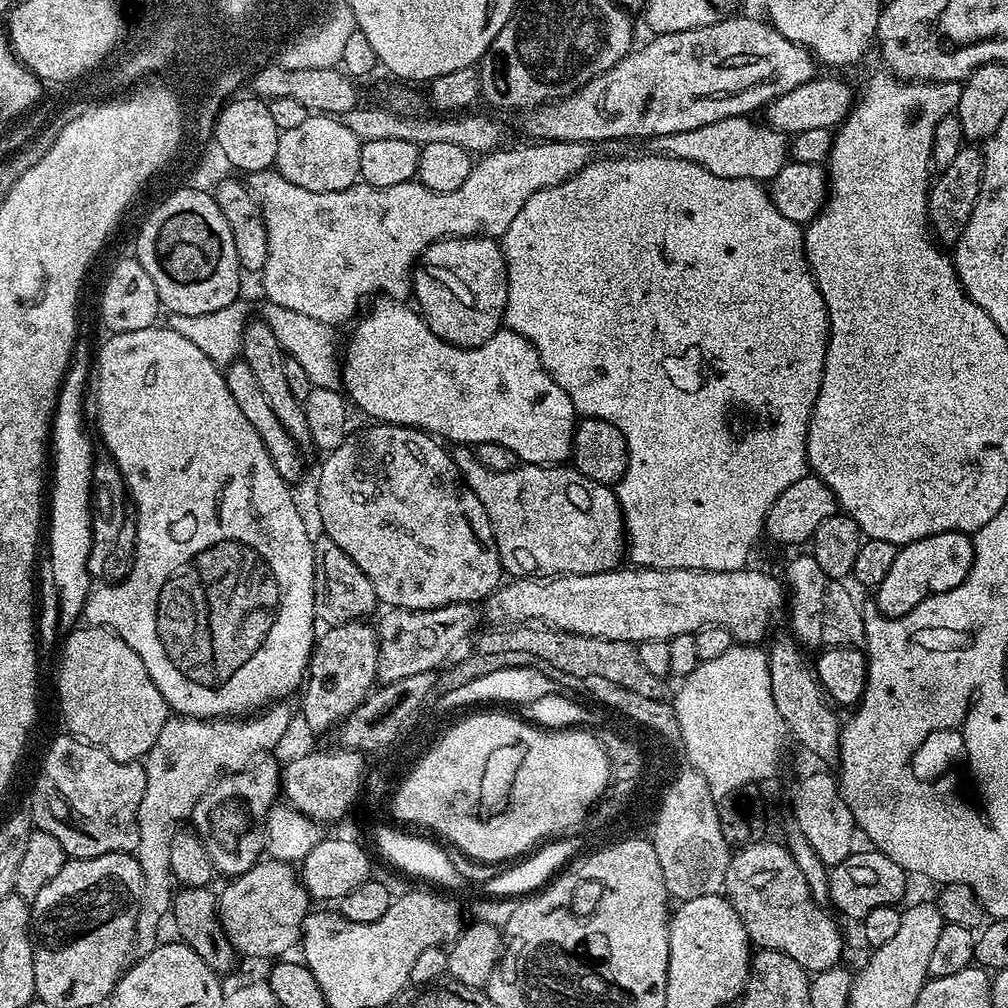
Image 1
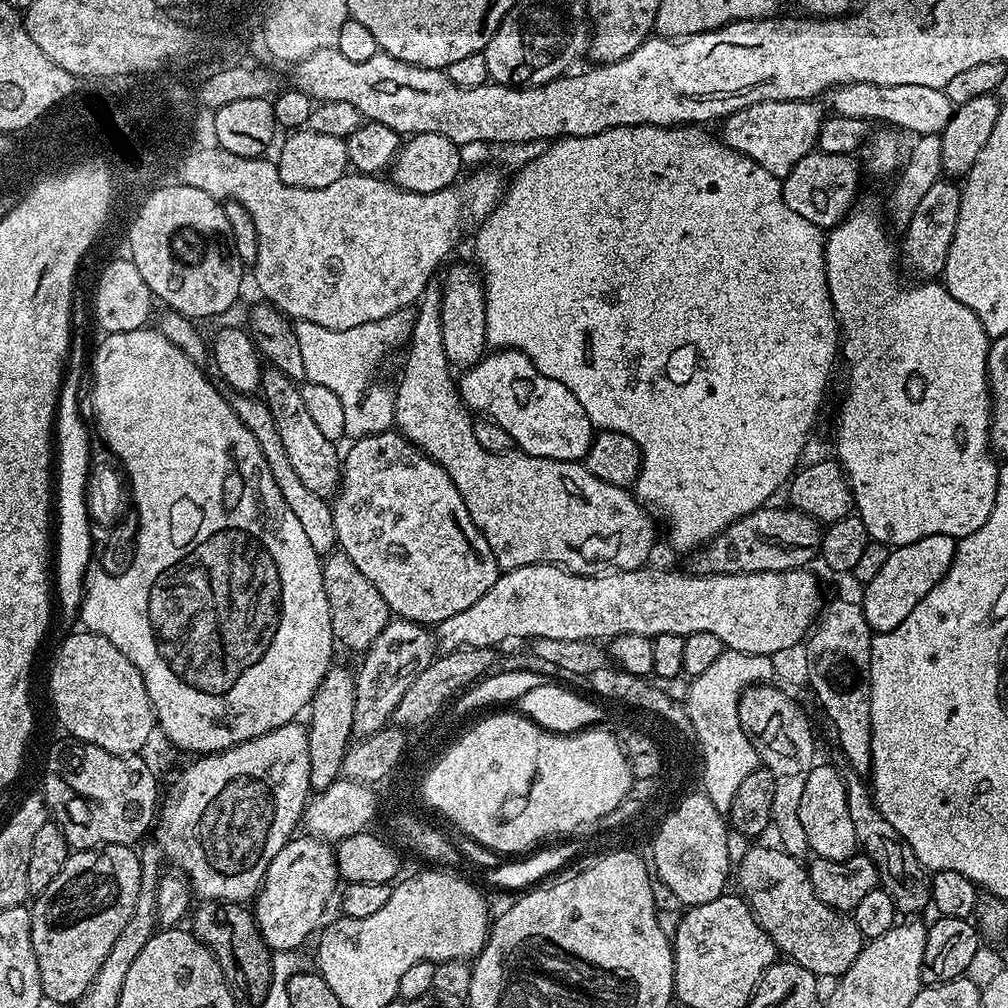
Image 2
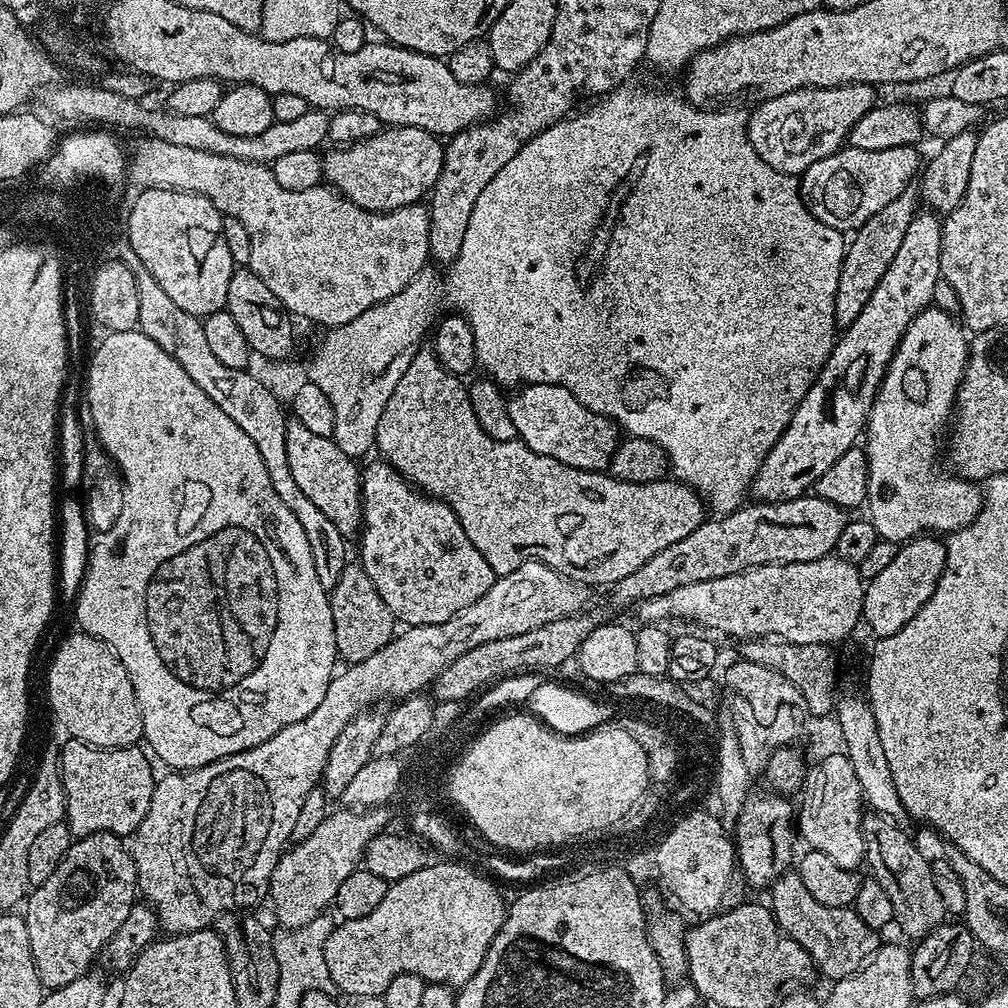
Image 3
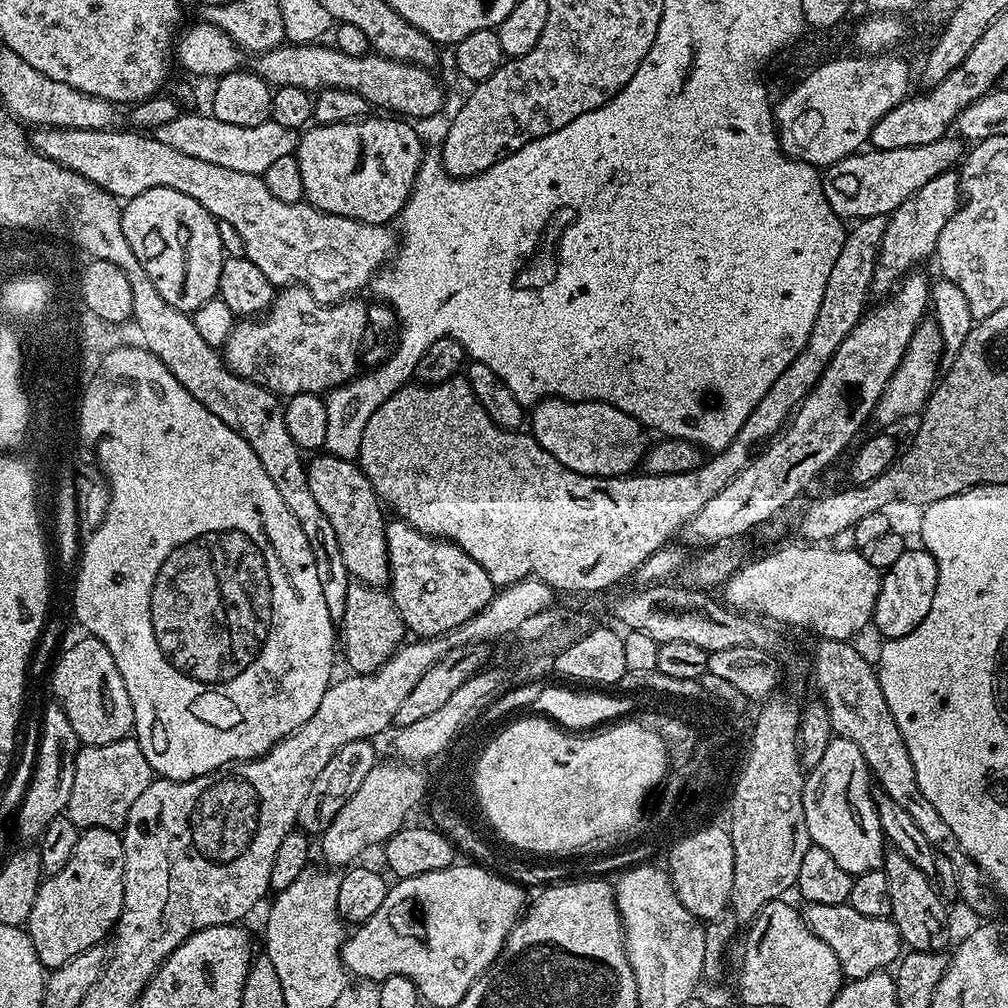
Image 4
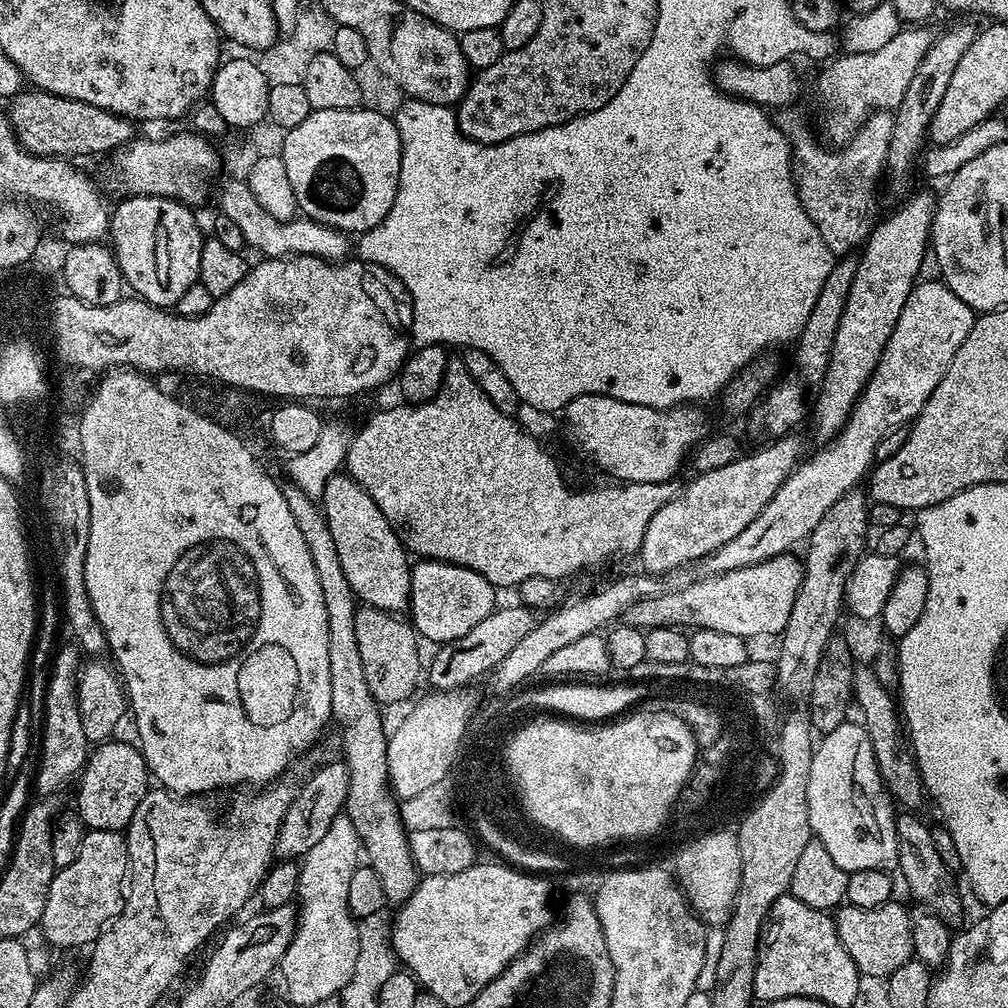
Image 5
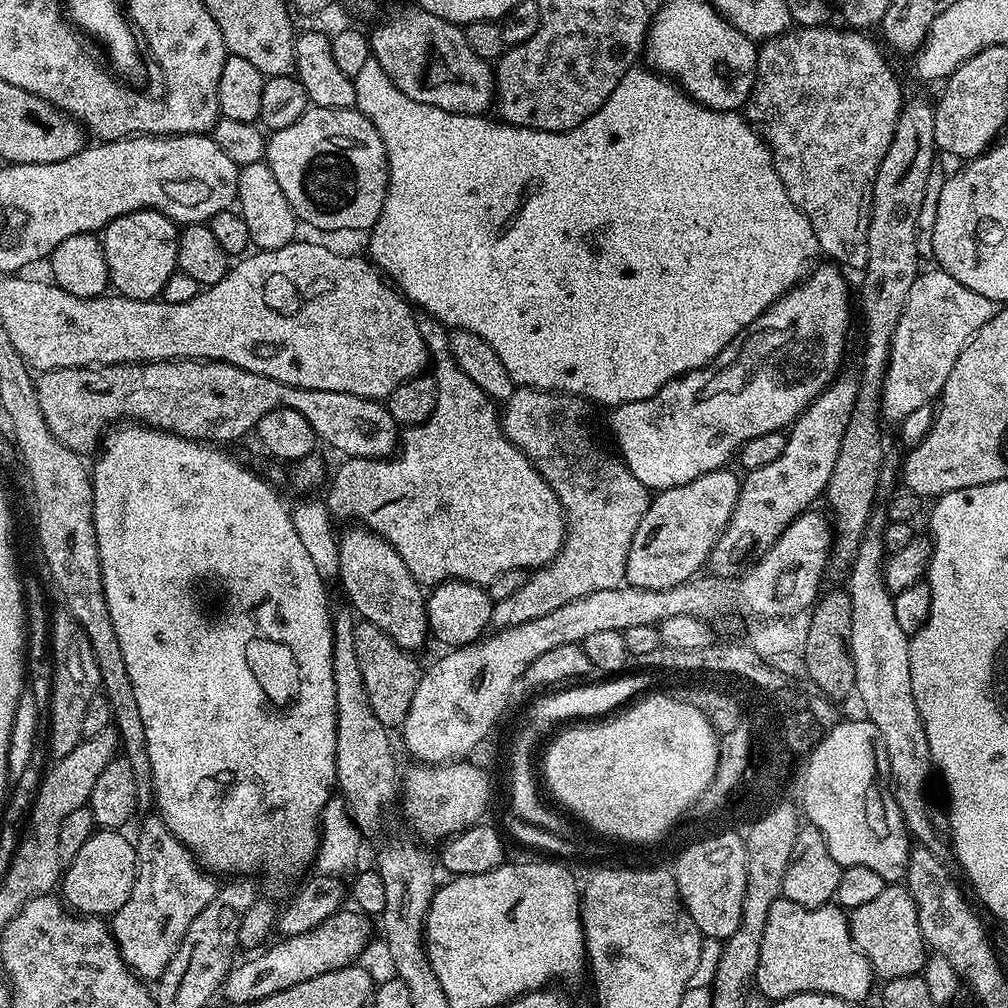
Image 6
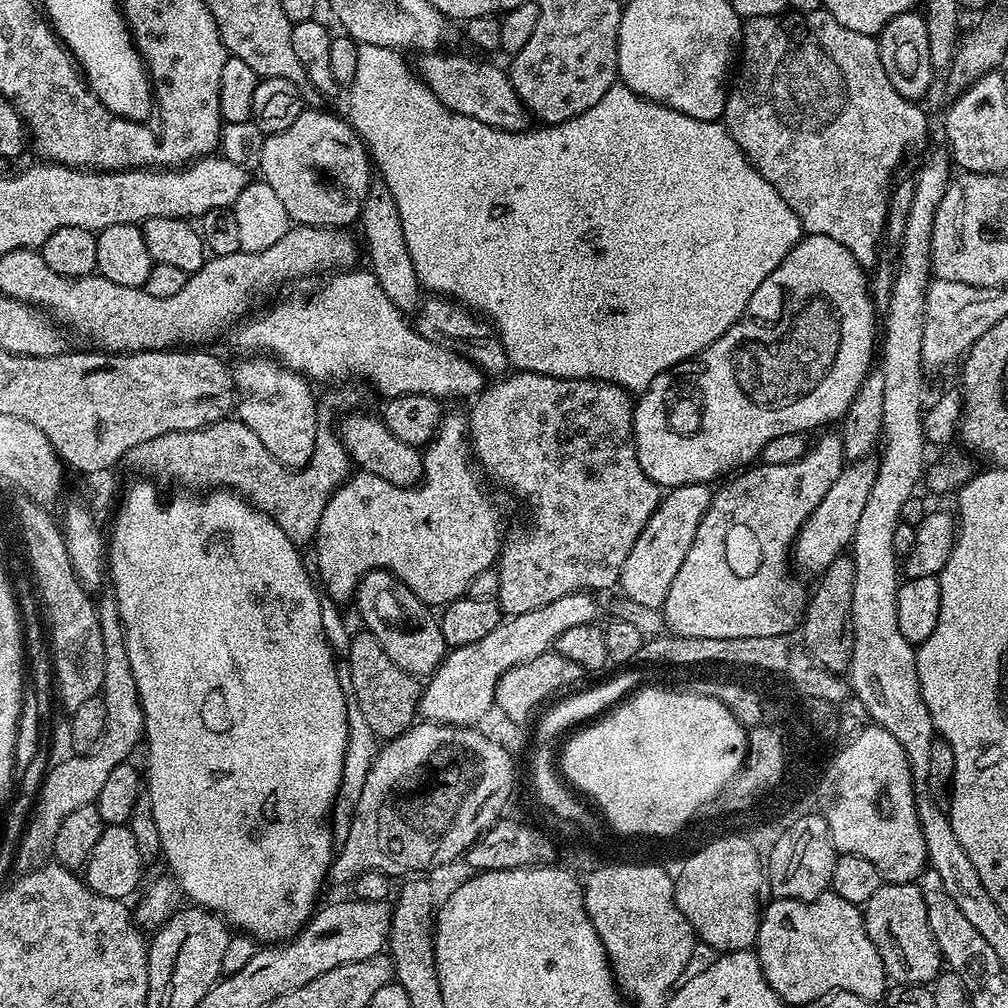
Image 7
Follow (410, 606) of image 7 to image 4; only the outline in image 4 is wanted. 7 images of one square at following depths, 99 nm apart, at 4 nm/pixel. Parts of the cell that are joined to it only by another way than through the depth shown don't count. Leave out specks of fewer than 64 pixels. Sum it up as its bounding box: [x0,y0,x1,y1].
[307,454,389,586]

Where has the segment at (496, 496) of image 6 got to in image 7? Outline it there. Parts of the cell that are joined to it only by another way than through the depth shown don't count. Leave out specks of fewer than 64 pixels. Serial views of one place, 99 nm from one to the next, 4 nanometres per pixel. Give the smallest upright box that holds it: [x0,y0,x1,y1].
[314,178,502,606]

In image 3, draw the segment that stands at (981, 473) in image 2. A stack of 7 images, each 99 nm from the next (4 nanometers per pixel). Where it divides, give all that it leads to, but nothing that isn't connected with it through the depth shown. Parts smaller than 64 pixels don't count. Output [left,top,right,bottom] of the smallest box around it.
[866,306,984,545]

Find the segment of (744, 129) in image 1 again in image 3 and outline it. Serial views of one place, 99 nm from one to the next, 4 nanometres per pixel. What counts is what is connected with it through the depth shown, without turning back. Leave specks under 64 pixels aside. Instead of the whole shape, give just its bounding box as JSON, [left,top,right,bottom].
[748,84,877,177]

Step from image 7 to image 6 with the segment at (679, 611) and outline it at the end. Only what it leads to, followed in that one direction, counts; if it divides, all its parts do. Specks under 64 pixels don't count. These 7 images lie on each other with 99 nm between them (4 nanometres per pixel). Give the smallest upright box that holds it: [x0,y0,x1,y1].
[710,375,859,573]

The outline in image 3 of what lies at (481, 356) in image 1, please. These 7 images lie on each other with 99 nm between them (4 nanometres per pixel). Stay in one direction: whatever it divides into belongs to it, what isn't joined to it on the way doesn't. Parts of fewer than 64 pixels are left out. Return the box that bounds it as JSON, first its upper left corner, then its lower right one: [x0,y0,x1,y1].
[508,384,618,469]

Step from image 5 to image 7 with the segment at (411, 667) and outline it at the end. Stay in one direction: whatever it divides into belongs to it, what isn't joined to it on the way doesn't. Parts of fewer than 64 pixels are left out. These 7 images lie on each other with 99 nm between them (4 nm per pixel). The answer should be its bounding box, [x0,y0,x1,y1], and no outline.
[346,630,421,738]

